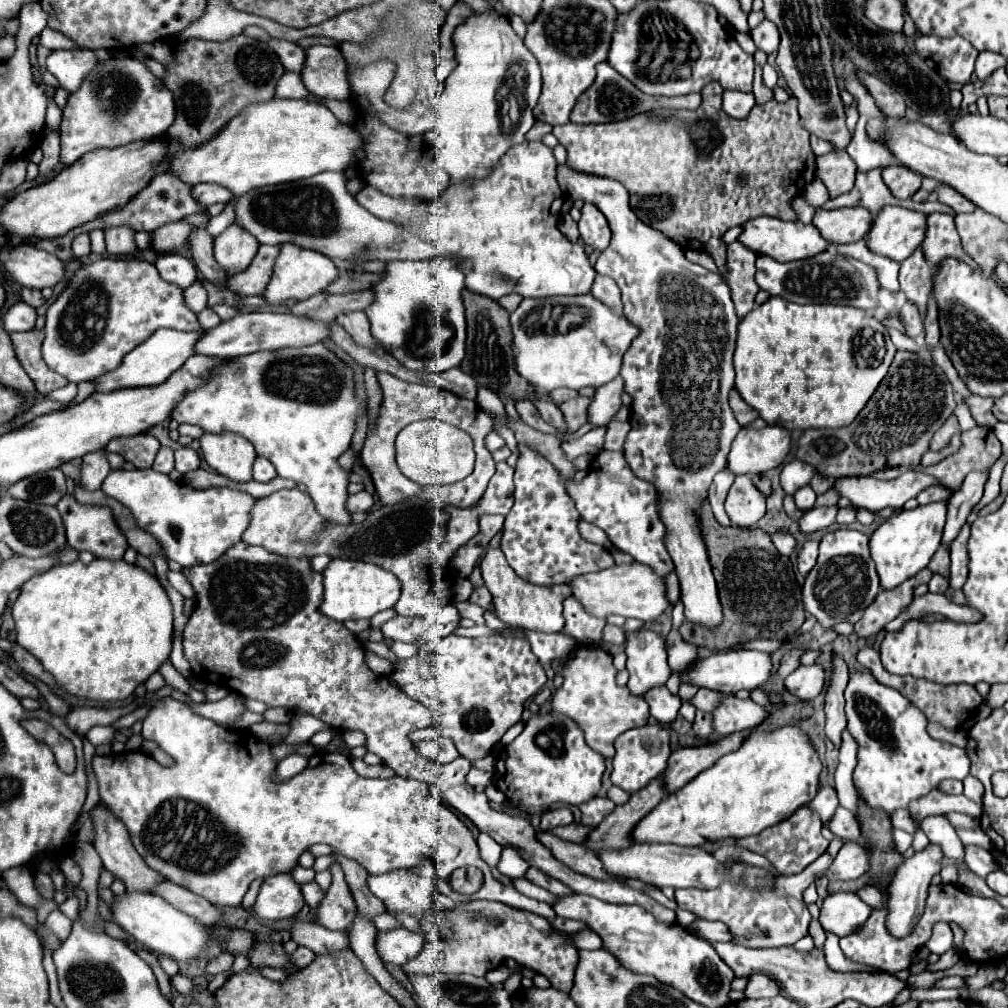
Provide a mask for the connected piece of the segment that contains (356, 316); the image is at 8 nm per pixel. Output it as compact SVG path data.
M351 311L351 313L343 313L335 319L359 345L365 345L365 347L371 347L371 349L379 349L381 345L375 343L375 339L371 337L369 333L369 321L367 321L367 315L363 311Z

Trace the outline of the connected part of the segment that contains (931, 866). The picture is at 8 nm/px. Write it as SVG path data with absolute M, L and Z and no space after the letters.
M927 845L923 851L915 853L911 859L905 859L889 889L891 889L891 899L889 899L889 915L887 915L887 927L891 931L891 935L895 937L905 937L913 931L915 923L919 921L919 917L923 915L923 907L925 907L925 899L927 899L927 889L929 883L933 879L933 875L937 875L941 871L941 859L943 859L943 851L939 849L939 845Z

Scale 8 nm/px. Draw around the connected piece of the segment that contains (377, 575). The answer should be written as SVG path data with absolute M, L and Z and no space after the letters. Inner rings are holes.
M331 559L327 569L323 571L325 577L325 599L321 605L321 611L335 619L335 621L347 621L347 619L371 619L375 613L383 609L391 609L399 595L401 585L397 577L373 563L365 561L353 561L353 559Z

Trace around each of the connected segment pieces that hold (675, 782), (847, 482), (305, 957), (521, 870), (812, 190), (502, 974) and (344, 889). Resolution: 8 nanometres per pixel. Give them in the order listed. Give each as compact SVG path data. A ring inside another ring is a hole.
M753 729L749 731L739 731L727 737L721 737L717 741L711 741L707 745L699 745L699 747L681 747L677 751L671 753L669 757L669 765L667 771L661 775L667 791L673 793L677 789L681 789L683 785L687 785L693 777L697 777L701 771L705 771L707 767L715 765L715 761L735 749L741 747L741 743L749 737Z
M909 471L893 481L877 481L873 477L847 477L839 479L835 489L847 497L851 503L867 509L903 507L905 501L917 497L923 487L939 485L939 481L921 471Z
M297 947L297 951L291 955L291 961L293 961L293 965L297 967L297 969L303 969L303 967L307 967L311 961L315 959L315 953L311 951L311 949L307 949L307 947Z
M503 847L501 861L499 861L499 873L507 877L523 877L530 865L510 847Z
M815 179L811 181L807 187L805 187L805 195L807 195L807 201L815 207L823 207L823 203L829 199L829 193L827 193L827 187L823 185L823 181Z
M501 965L501 967L497 967L497 969L493 969L493 971L489 971L487 975L485 975L485 979L489 981L489 983L503 983L507 977L511 975L511 971L505 967L505 965Z
M333 865L331 873L333 873L333 883L327 889L319 907L315 909L315 917L317 917L317 923L327 929L349 933L357 907L351 897L351 891L345 883L345 875L343 875L341 867Z

